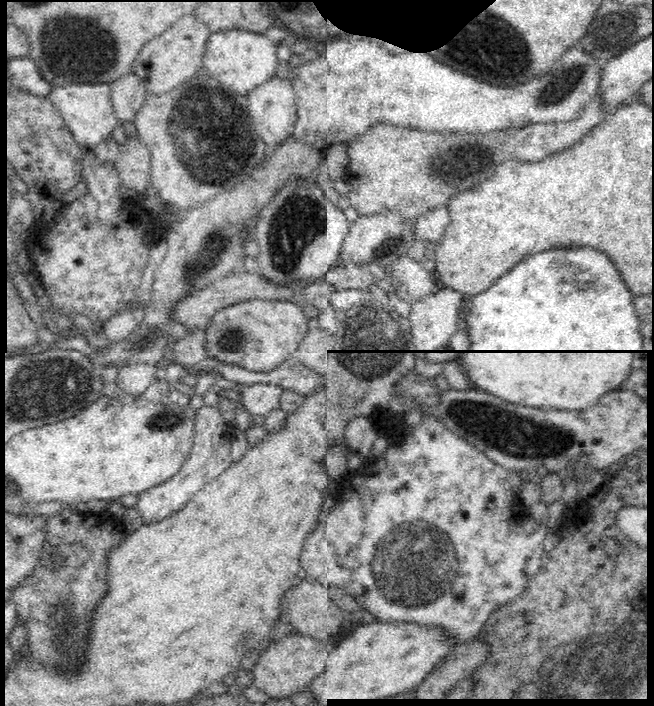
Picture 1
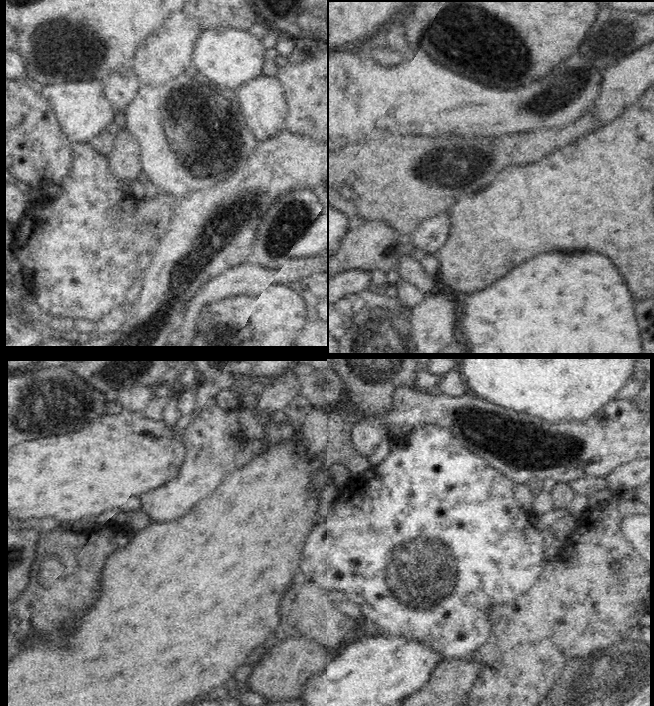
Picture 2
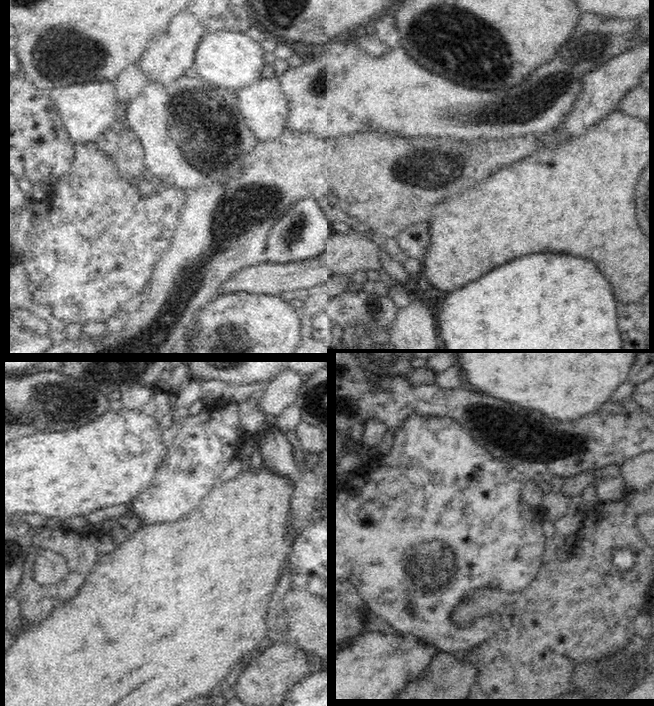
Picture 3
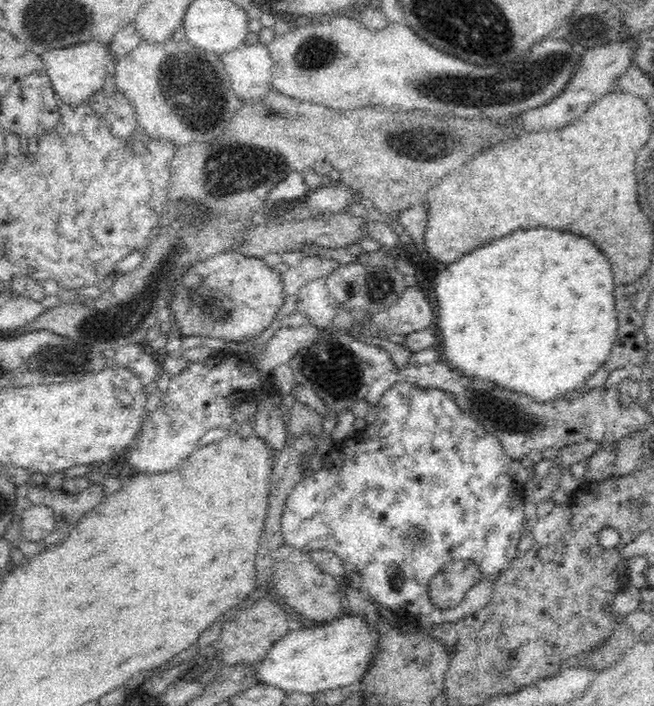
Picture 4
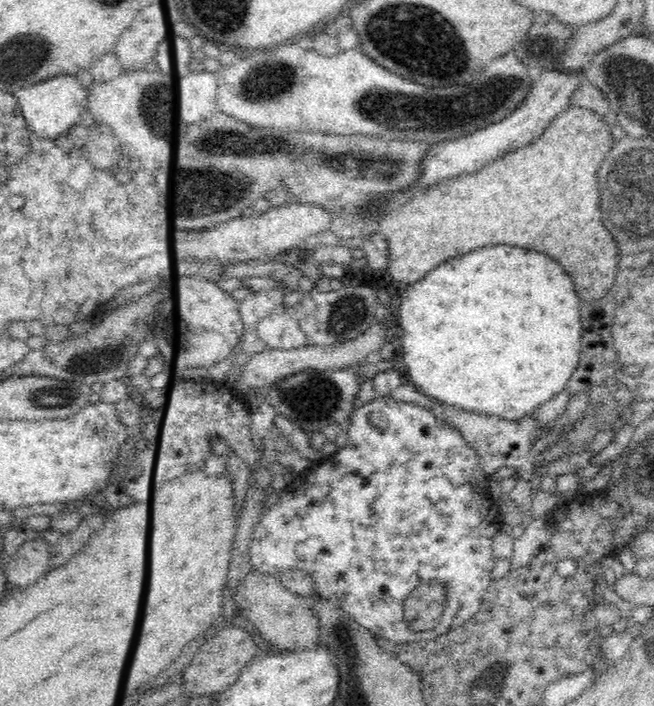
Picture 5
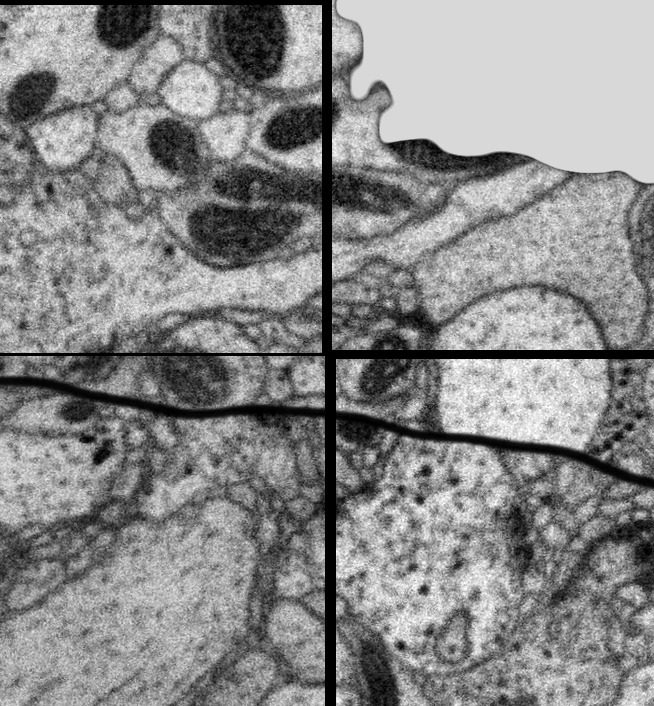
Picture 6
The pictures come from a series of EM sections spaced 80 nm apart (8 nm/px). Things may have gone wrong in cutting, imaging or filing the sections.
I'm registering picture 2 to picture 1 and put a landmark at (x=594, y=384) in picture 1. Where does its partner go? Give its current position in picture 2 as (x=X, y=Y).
(x=602, y=391)

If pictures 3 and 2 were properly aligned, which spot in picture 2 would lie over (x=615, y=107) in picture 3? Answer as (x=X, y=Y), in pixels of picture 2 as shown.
(x=626, y=108)

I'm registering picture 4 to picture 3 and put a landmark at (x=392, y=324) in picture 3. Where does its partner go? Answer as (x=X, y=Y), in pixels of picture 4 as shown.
(x=396, y=296)

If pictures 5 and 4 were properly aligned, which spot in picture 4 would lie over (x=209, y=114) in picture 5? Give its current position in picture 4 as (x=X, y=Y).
(x=254, y=87)

